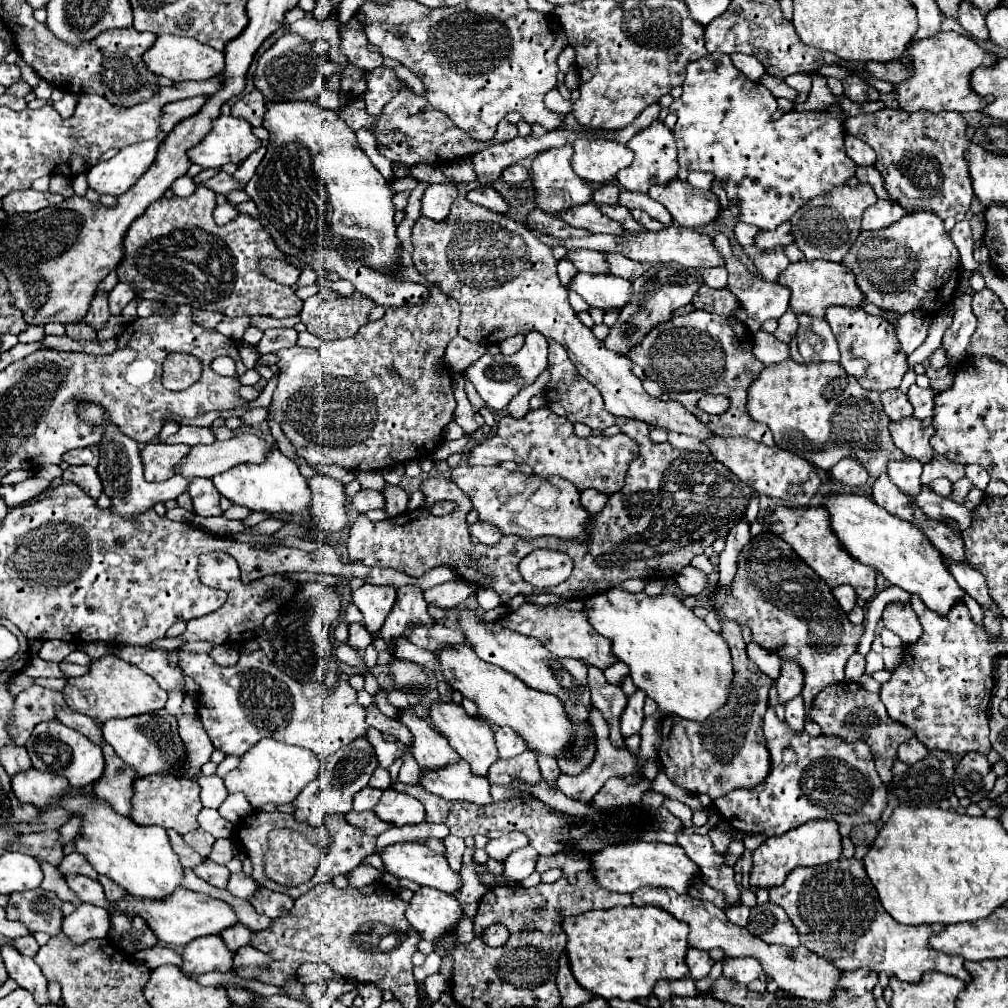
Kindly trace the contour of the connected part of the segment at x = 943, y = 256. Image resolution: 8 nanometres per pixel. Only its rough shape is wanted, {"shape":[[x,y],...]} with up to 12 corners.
{"shape":[[934,213],[862,231],[844,257],[882,311],[952,303],[958,249]]}

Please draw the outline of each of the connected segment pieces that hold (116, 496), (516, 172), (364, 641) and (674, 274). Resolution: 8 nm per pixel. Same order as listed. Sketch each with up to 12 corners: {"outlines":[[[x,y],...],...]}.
{"outlines":[[[106,425],[98,475],[110,511],[136,519],[192,479],[148,483],[140,445]],[[510,165],[502,171],[508,185],[522,185],[530,177],[522,165]],[[350,623],[348,645],[366,649],[372,643],[362,623]],[[652,265],[604,339],[626,357],[688,305],[698,269]]]}

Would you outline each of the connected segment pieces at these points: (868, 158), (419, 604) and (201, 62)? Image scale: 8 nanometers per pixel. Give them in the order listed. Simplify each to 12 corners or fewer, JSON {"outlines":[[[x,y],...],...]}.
{"outlines":[[[844,135],[848,157],[856,165],[874,165],[874,149],[858,137]],[[420,587],[398,589],[382,637],[394,647],[408,623],[432,623]],[[158,35],[142,55],[154,75],[206,81],[224,53],[190,37]]]}

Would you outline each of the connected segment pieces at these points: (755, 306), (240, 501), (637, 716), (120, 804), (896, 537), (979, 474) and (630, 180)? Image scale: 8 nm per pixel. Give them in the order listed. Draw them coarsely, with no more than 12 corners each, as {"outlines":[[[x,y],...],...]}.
{"outlines":[[[714,231],[728,271],[728,289],[748,311],[756,333],[788,311],[790,289],[752,275],[730,255],[730,241]],[[278,447],[214,479],[252,511],[300,513],[310,485]],[[638,689],[628,697],[622,715],[622,737],[640,733],[646,695]],[[102,741],[104,773],[94,793],[130,815],[134,767]],[[864,495],[822,503],[854,559],[946,615],[964,591],[924,533]],[[968,465],[966,475],[972,485],[986,489],[990,481],[986,469]],[[662,121],[626,147],[630,167],[618,173],[628,191],[646,193],[676,177],[676,141]]]}

